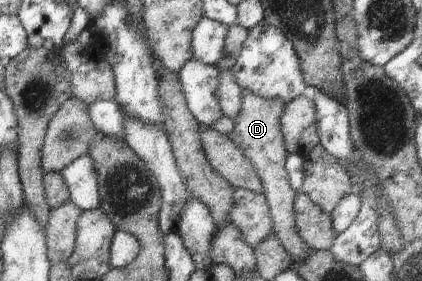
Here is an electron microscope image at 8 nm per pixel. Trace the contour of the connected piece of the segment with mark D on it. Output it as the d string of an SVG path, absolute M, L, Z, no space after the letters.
M243 91L241 110L234 120L234 131L228 137L243 153L243 156L251 161L258 178L261 179L261 193L265 195L270 210L274 235L290 254L293 263L301 263L308 256L311 248L305 244L296 229L294 196L297 192L288 181L285 163L289 152L286 149L284 136L281 132L280 118L284 106L283 101L270 101L255 93Z

